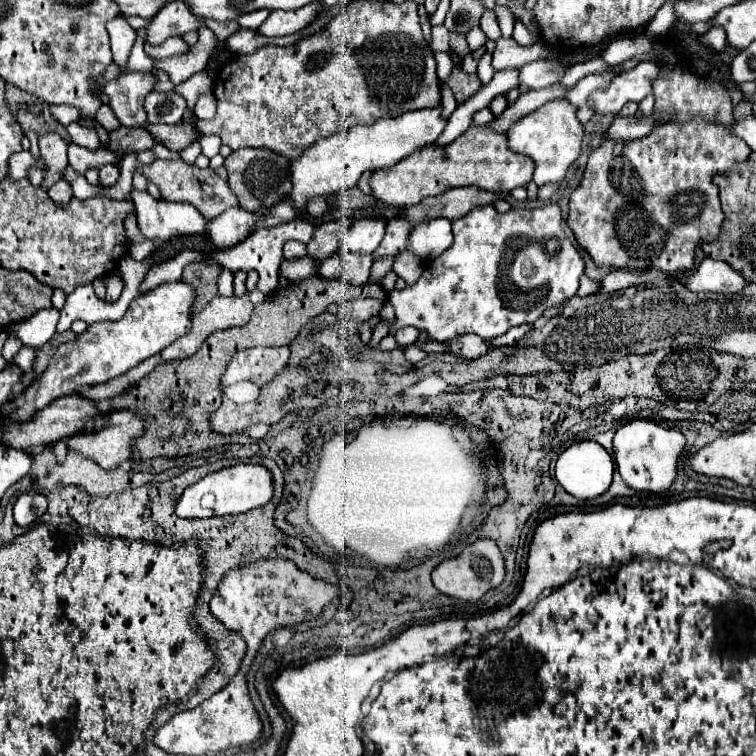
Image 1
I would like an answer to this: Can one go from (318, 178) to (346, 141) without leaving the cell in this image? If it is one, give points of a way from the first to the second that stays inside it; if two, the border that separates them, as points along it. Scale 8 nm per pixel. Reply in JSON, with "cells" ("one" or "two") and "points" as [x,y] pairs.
{"cells":"one","points":[[336,159]]}

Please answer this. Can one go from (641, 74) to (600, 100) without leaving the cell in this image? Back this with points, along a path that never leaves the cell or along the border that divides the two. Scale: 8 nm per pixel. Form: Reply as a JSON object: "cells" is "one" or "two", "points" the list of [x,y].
{"cells":"one","points":[[617,104]]}

